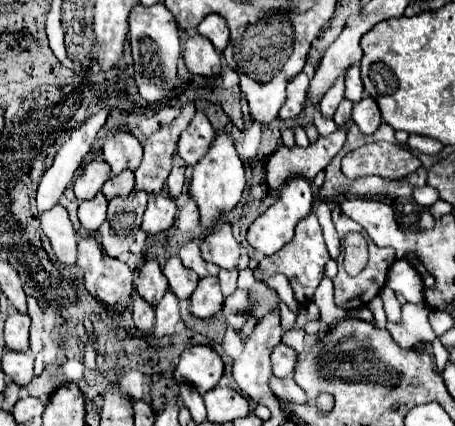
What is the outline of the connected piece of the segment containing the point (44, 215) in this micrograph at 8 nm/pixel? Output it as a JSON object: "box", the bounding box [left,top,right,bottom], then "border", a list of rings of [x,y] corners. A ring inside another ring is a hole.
{"box":[40,204,76,264],"border":[[[56,204],[52,210],[40,212],[40,222],[44,234],[50,238],[50,244],[62,264],[76,264],[76,232],[68,218],[68,212],[62,204]]]}

